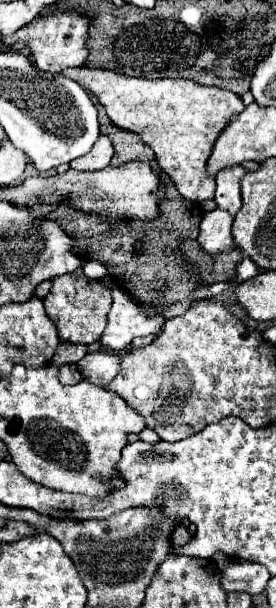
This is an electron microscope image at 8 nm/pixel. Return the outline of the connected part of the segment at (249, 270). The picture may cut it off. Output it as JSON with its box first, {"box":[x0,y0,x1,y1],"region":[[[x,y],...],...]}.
{"box":[234,258,260,282],"region":[[[244,258],[240,264],[238,264],[238,274],[236,274],[236,280],[234,282],[244,282],[244,280],[248,280],[248,278],[254,278],[260,270],[258,270],[258,266],[254,266],[254,262],[250,260],[250,258]]]}

